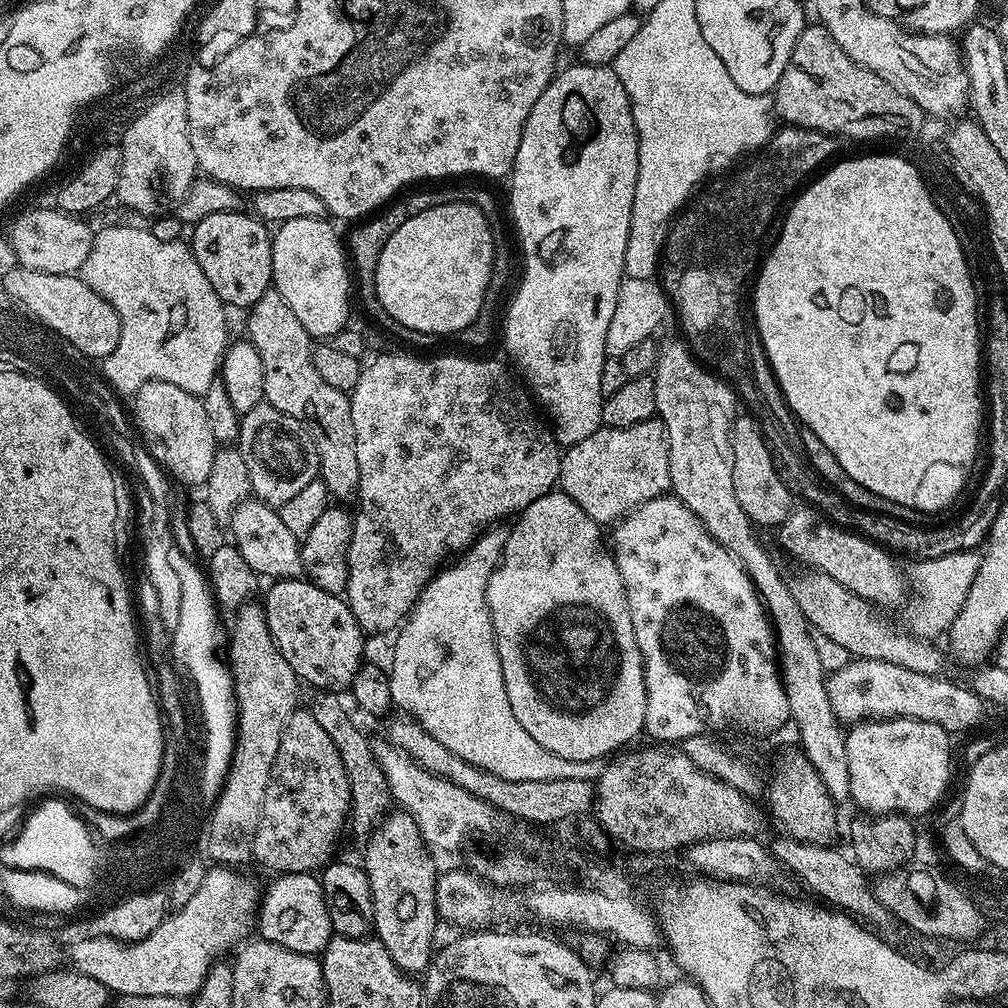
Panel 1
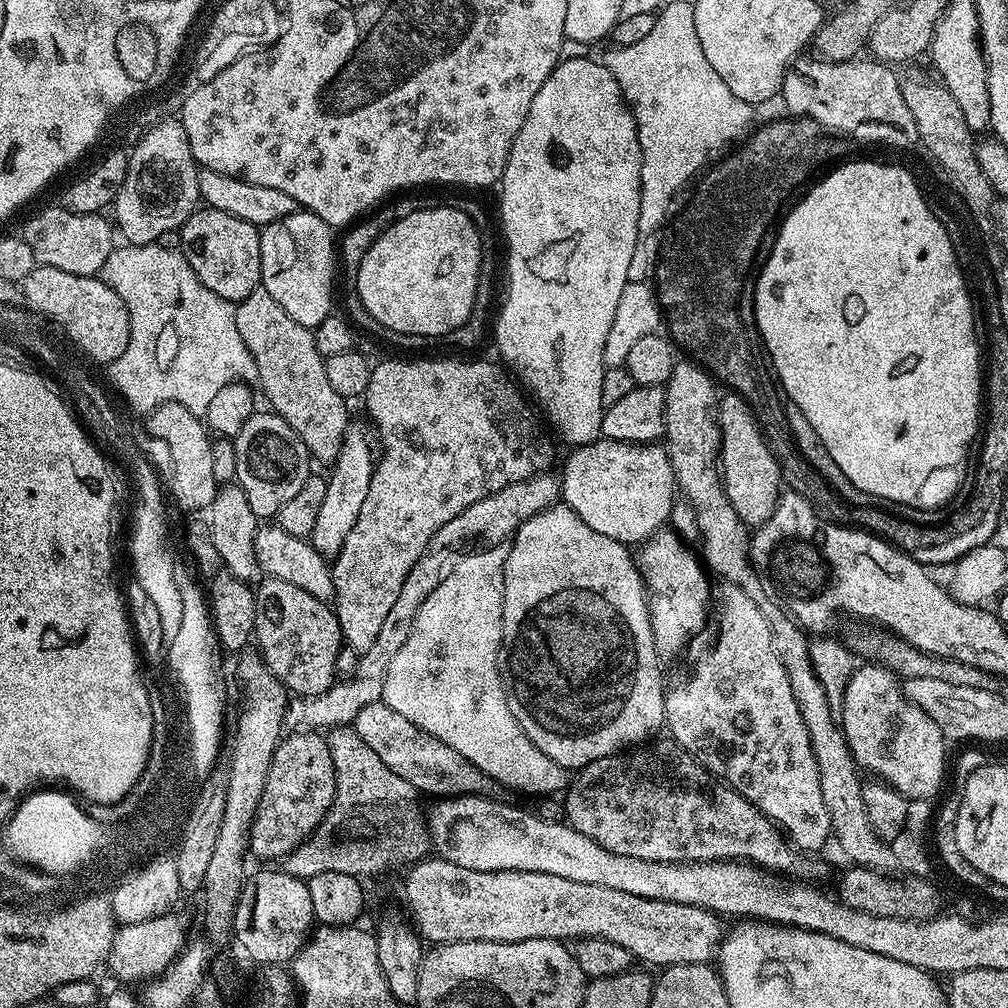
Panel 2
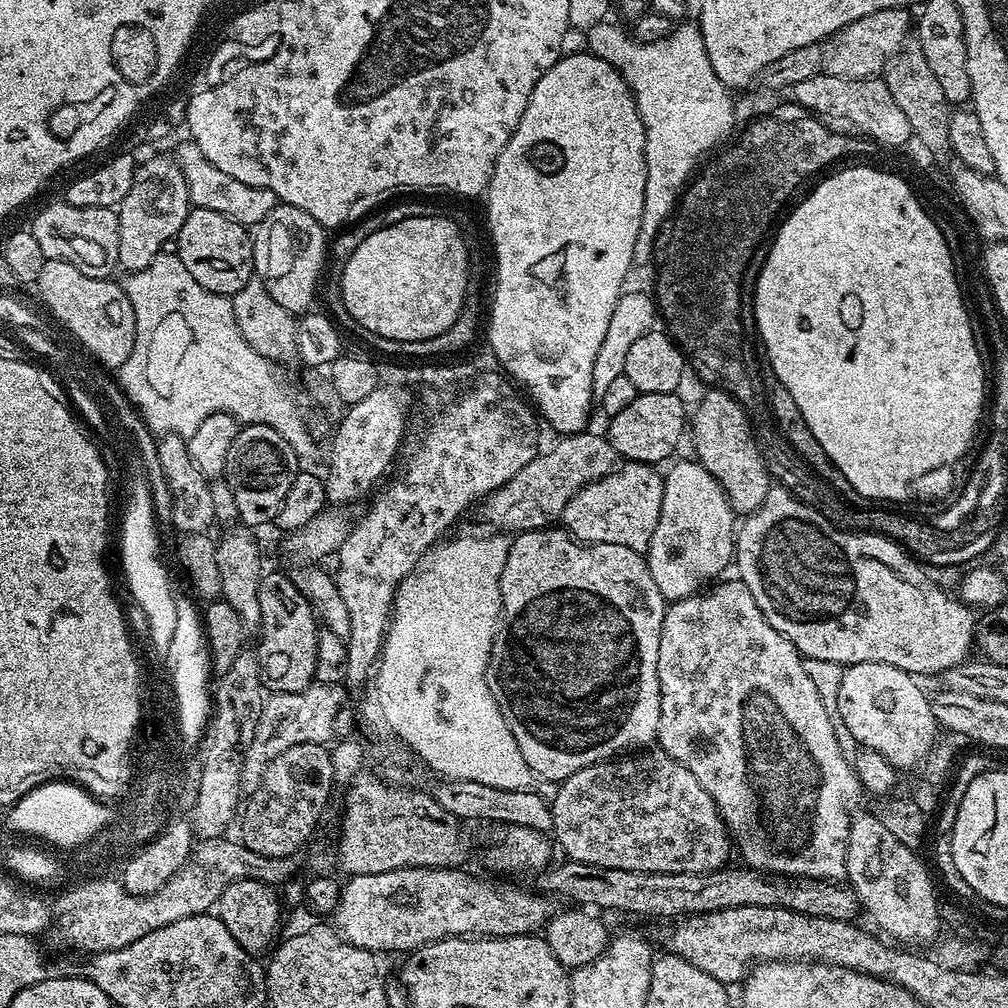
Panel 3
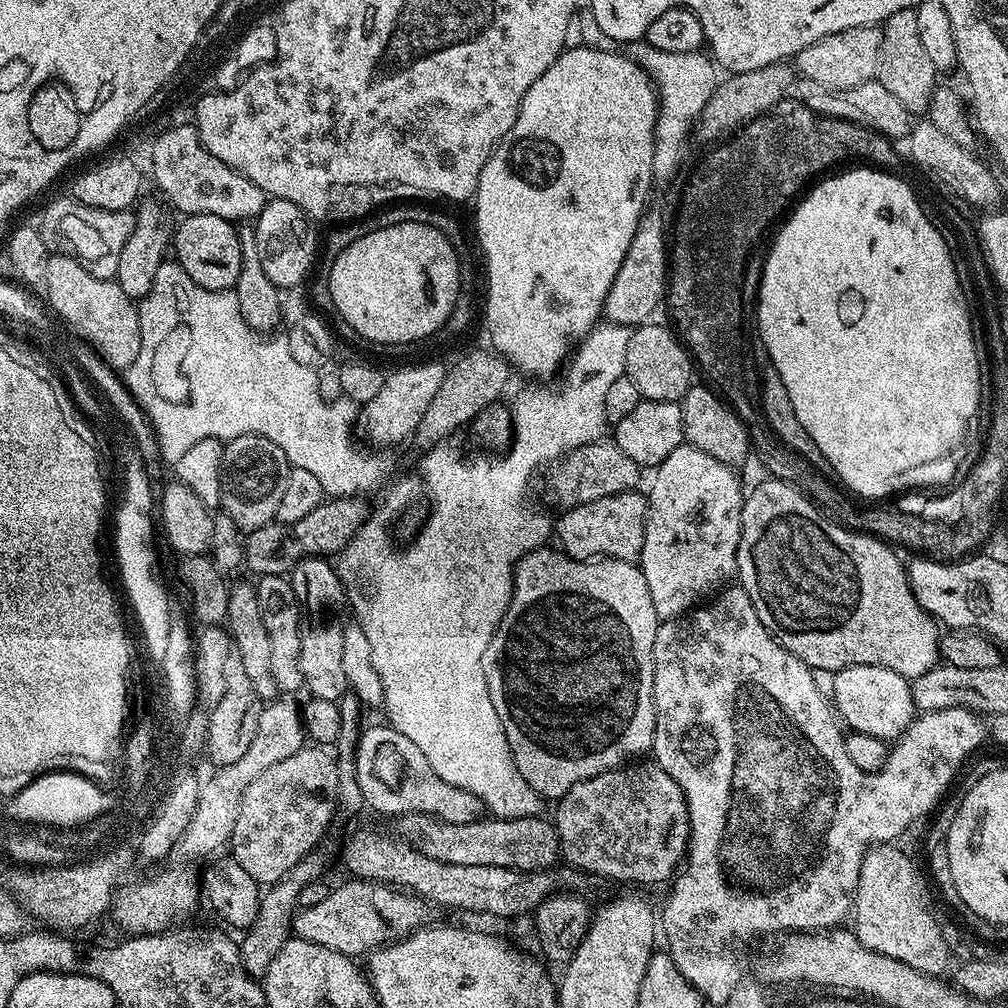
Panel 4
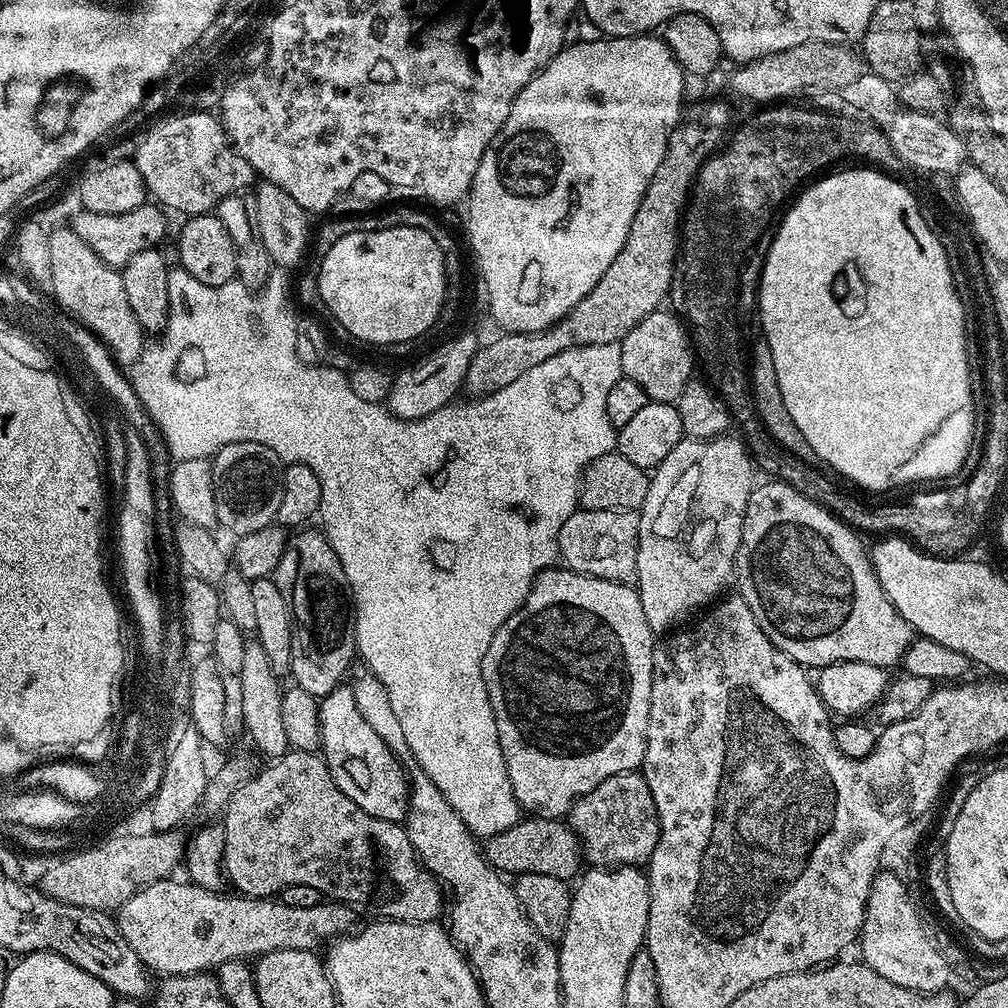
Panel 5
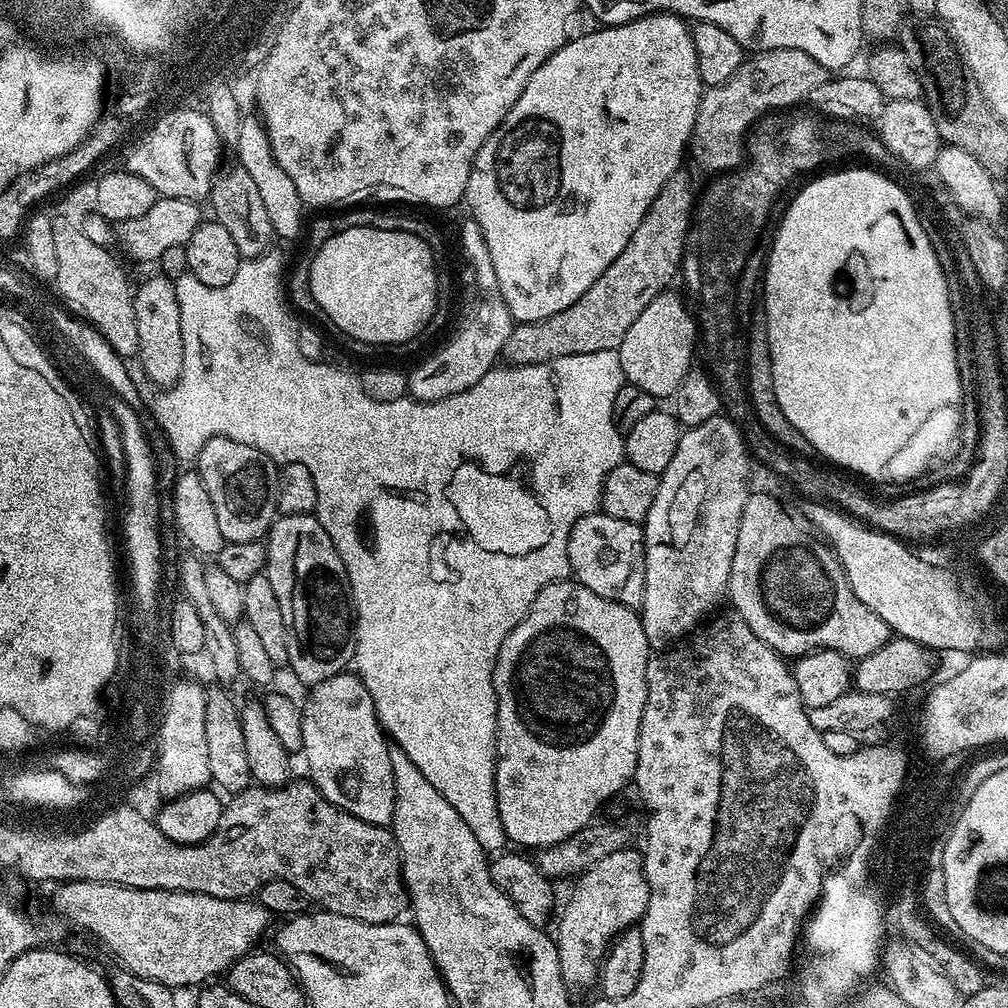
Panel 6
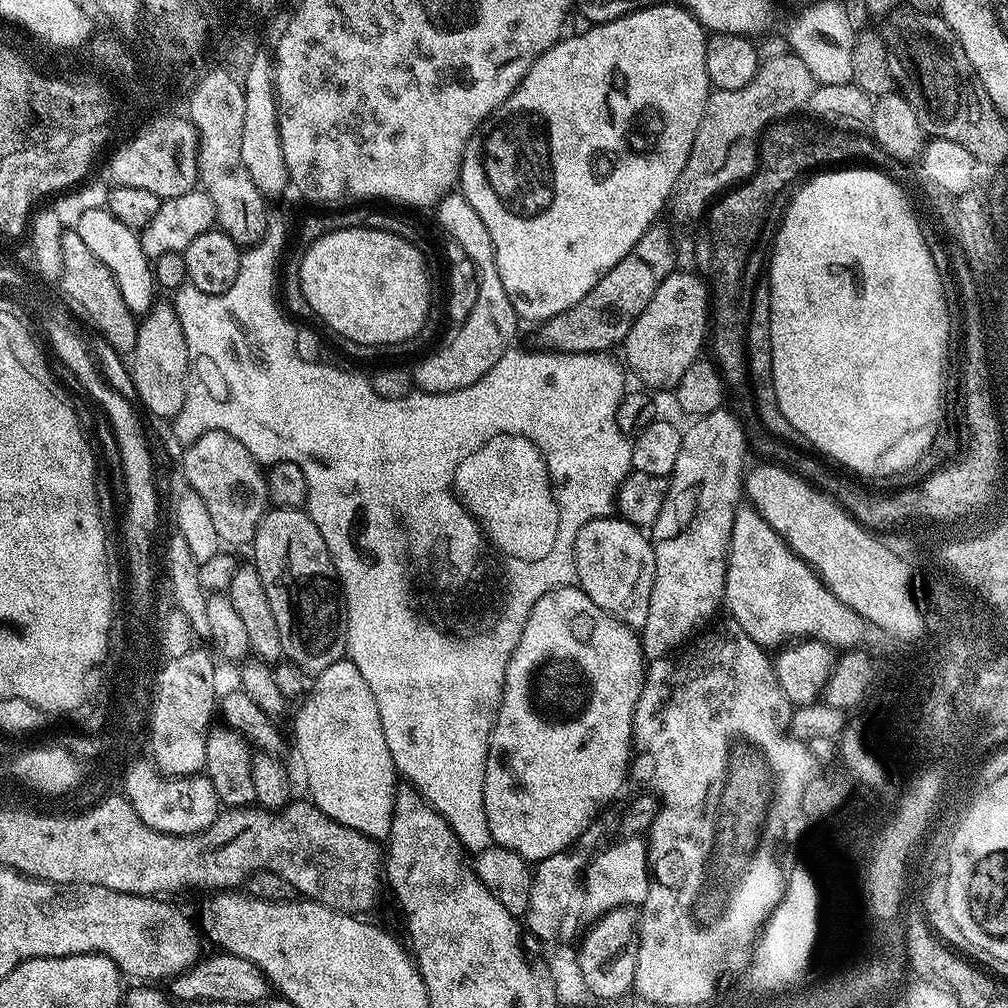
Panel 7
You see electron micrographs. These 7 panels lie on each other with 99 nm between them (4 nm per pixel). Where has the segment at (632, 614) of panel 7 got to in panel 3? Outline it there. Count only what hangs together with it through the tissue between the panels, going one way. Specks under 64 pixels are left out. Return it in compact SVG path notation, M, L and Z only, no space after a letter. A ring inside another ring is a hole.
M624 462L611 474L586 485L570 502L562 517L569 536L591 546L613 544L630 546L630 550L644 554L654 538L658 514L662 512L664 476L650 464Z

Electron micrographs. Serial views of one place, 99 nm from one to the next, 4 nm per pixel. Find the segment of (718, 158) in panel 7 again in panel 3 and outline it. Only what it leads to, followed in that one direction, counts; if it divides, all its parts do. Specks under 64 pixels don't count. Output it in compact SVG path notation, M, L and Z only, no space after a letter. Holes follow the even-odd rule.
M887 8L850 22L841 32L832 35L823 47L823 71L829 76L847 80L879 77L905 47L904 39L910 36L910 29L914 24L913 17L908 15L910 15L909 9Z

